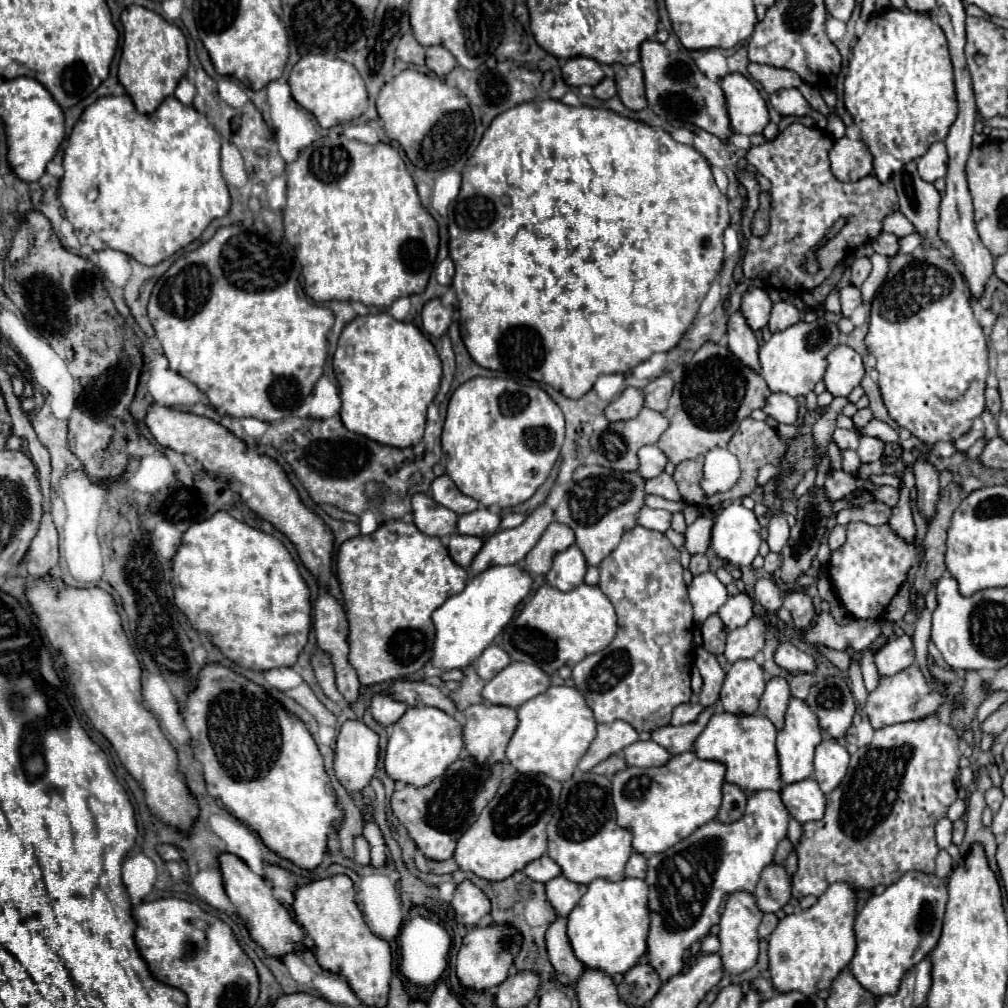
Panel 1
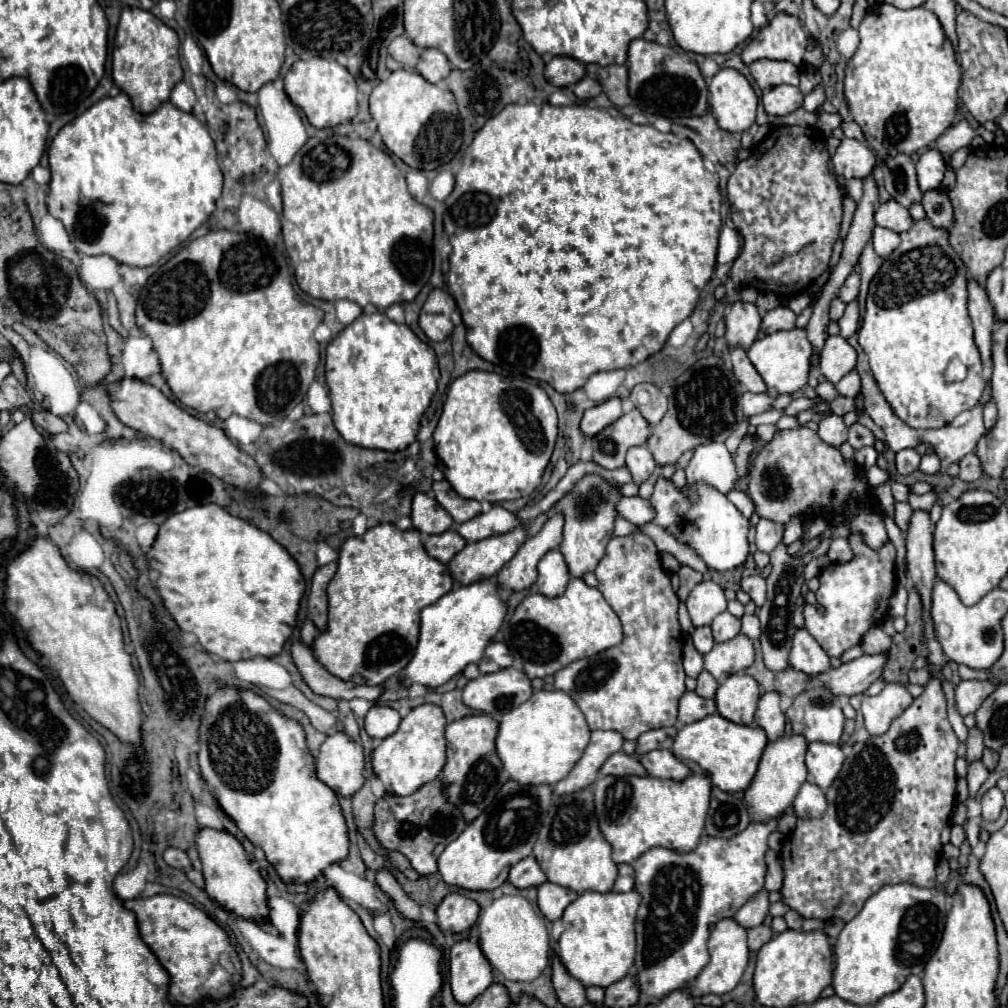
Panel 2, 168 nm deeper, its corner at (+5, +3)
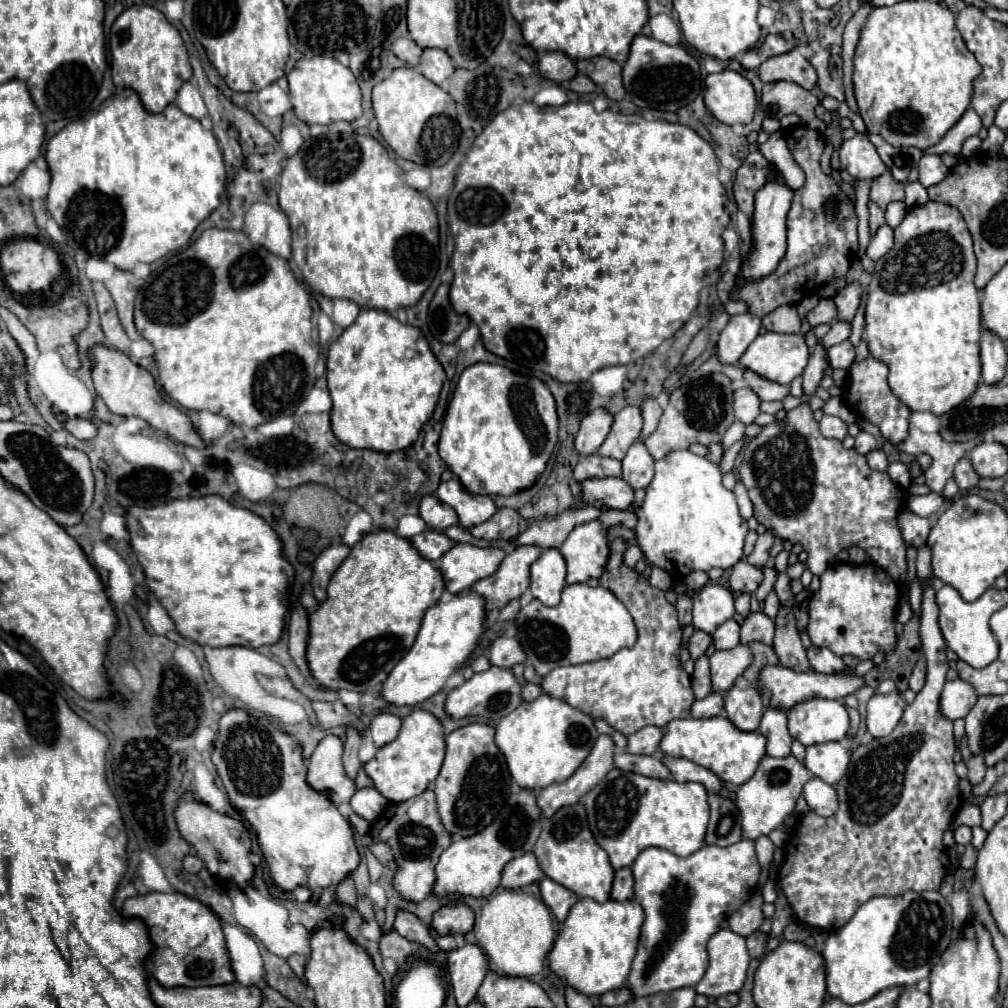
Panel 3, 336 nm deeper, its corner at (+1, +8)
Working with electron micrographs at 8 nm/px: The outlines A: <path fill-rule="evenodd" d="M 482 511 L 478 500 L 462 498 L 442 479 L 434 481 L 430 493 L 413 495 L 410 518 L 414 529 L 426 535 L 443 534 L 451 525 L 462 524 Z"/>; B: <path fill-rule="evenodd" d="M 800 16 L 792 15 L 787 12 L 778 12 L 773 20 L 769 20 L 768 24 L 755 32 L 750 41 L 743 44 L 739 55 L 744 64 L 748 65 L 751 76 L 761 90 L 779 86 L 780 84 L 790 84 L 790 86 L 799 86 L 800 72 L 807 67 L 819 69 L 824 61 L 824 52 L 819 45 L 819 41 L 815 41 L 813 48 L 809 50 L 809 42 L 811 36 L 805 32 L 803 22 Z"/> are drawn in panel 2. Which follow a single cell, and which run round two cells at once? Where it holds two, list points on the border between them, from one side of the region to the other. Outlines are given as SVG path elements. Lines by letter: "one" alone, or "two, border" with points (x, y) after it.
A: two, border (431, 492), (436, 501), (454, 521)
B: two, border (748, 65), (757, 59), (767, 58), (791, 61), (801, 70)

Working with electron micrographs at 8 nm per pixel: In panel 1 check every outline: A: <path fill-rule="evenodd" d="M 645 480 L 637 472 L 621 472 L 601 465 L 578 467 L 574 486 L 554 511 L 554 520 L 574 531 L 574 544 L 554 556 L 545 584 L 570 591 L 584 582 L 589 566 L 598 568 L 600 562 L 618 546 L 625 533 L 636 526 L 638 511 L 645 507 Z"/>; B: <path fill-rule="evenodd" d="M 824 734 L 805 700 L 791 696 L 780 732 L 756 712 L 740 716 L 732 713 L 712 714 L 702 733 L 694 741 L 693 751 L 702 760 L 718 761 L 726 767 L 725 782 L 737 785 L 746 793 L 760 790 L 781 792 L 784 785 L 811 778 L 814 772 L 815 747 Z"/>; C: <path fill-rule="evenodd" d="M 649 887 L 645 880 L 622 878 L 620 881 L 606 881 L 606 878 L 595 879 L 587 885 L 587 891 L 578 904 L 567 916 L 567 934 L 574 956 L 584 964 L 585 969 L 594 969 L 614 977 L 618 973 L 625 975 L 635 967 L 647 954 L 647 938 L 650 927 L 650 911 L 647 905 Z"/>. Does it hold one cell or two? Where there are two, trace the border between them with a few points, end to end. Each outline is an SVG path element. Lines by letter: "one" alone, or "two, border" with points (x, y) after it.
A: two, border (575, 543), (583, 555), (588, 566)
B: two, border (777, 732), (774, 744), (777, 754), (779, 779), (783, 785)
C: one

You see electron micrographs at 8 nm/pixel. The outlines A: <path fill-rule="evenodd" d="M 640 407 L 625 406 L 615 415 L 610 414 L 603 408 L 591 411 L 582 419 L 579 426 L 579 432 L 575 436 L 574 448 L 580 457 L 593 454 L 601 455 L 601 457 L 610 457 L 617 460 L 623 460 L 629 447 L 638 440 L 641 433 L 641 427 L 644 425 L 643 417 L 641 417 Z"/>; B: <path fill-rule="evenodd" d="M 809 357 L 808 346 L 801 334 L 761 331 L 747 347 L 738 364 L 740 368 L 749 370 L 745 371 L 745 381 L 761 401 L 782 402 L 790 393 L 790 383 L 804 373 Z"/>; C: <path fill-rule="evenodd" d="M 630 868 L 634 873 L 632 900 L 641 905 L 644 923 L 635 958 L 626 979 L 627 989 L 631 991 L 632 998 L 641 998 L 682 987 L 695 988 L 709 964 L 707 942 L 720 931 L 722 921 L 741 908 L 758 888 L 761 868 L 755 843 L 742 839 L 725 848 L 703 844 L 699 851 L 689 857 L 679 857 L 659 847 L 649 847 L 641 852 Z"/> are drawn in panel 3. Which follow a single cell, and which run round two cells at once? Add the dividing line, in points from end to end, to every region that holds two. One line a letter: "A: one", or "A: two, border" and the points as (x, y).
A: two, border (614, 415), (610, 428), (597, 449), (598, 453)
B: two, border (749, 371), (752, 370), (760, 376), (789, 385)
C: one

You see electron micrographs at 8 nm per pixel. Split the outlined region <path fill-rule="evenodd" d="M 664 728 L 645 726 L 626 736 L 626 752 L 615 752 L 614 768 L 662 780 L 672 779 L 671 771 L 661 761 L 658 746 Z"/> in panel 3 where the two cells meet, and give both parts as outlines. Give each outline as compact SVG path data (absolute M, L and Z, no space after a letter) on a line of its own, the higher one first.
M645 726L637 732L626 736L626 753L636 755L658 755L658 746L661 737L664 735L664 728Z
M615 752L614 768L645 775L662 780L672 779L671 771L661 761L659 755L636 755L626 752Z

